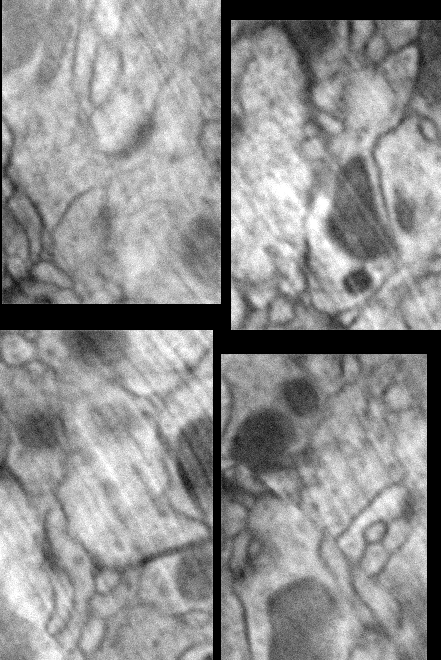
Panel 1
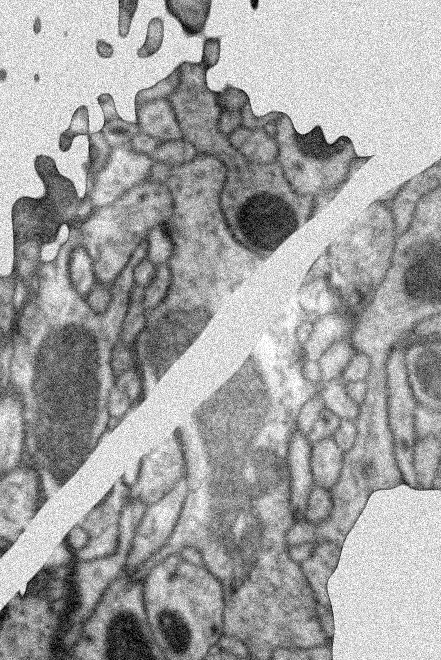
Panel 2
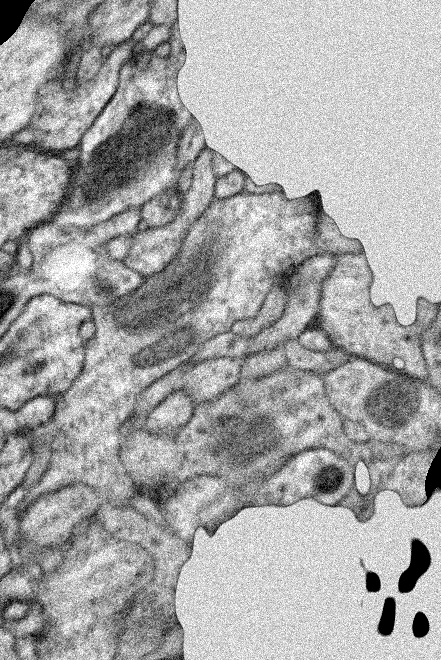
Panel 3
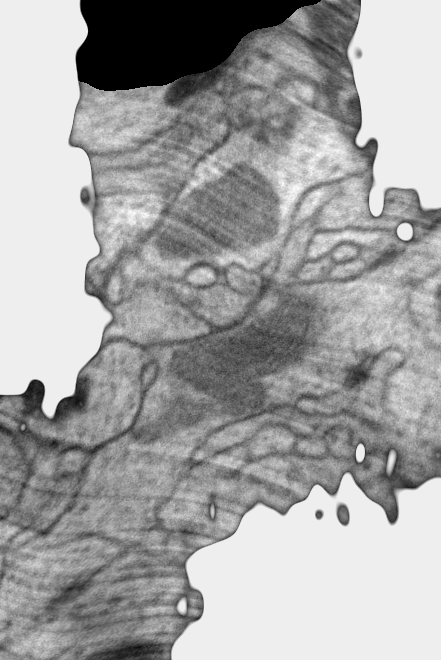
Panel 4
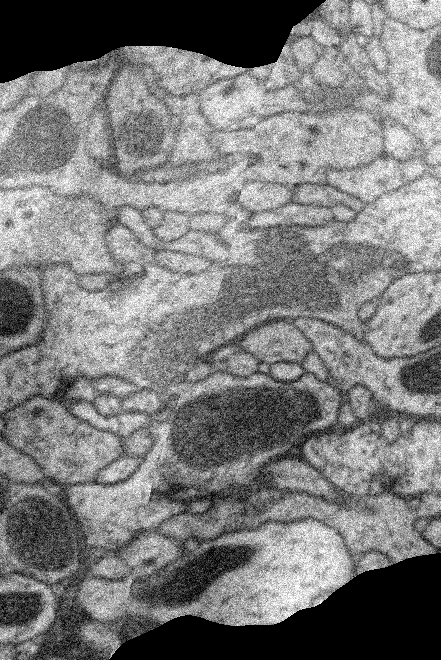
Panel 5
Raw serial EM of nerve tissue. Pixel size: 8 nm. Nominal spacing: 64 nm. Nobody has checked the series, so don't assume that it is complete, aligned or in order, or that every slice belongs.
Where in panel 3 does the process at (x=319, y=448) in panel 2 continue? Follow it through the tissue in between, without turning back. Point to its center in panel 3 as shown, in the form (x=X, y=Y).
(x=208, y=380)

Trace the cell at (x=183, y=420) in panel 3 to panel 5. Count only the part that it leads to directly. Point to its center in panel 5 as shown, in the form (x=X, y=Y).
(x=319, y=194)

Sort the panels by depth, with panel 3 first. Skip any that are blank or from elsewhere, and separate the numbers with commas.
3, 1, 4, 5, 2

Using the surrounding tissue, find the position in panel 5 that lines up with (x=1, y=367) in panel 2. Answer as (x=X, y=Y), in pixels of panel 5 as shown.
(x=220, y=495)

